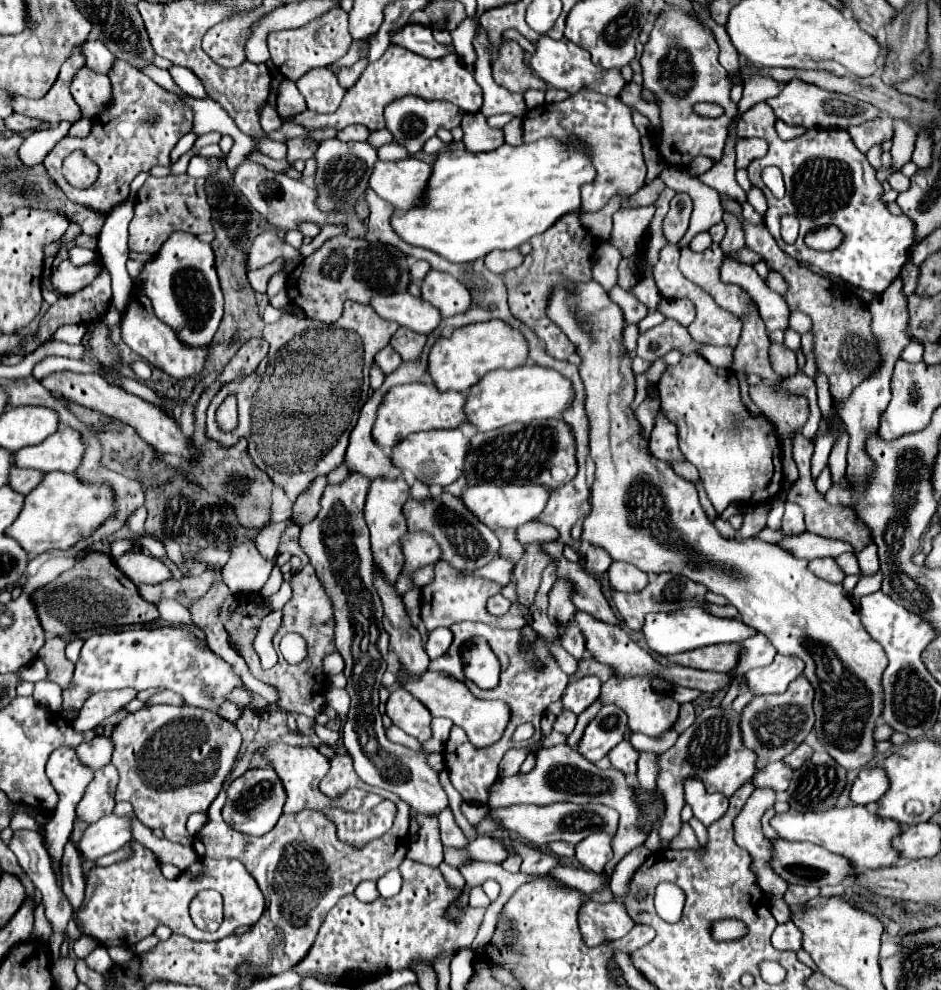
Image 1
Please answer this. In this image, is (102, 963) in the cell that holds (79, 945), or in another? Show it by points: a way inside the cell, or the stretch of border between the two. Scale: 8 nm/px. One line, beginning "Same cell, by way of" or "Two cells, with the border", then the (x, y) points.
Two cells, with the border (84, 959), (85, 957), (87, 957), (87, 955), (90, 955), (98, 946), (101, 945)

